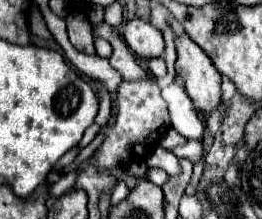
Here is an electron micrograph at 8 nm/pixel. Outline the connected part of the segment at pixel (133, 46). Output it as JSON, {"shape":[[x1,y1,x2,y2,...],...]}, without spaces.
{"shape":[[145,19,127,21,123,35,125,35,125,43,129,45,129,49,143,59,161,57,165,51,165,41,163,41,161,31]]}

